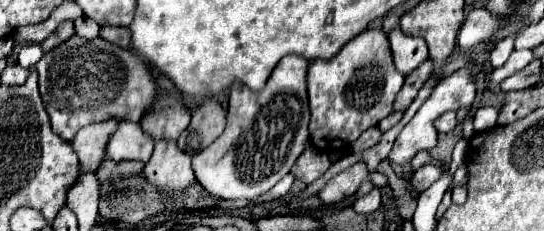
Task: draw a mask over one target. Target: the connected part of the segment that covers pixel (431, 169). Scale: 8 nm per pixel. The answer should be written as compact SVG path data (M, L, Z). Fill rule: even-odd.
M431 164L431 166L423 166L421 170L417 170L417 174L413 174L411 178L411 184L417 192L423 192L427 190L437 178L441 176L441 168L437 164Z

